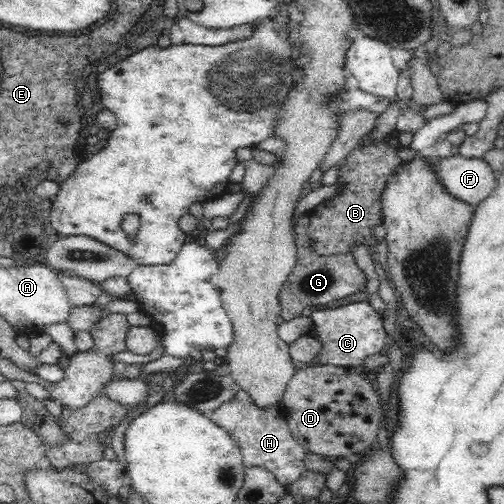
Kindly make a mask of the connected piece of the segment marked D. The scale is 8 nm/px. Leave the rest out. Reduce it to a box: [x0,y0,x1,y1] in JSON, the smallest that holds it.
[282,364,382,459]

